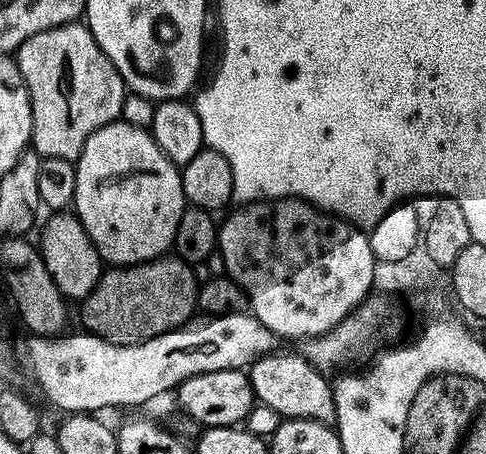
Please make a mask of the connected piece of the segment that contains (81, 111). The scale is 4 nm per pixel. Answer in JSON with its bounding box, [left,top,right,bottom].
[16,23,128,162]

